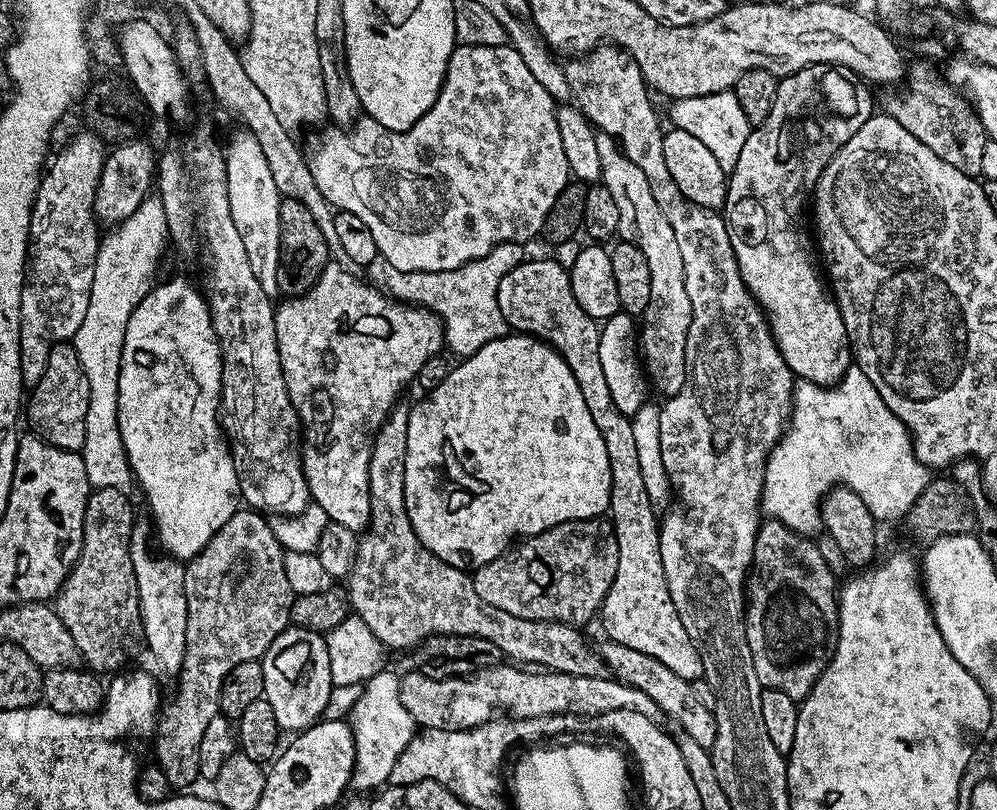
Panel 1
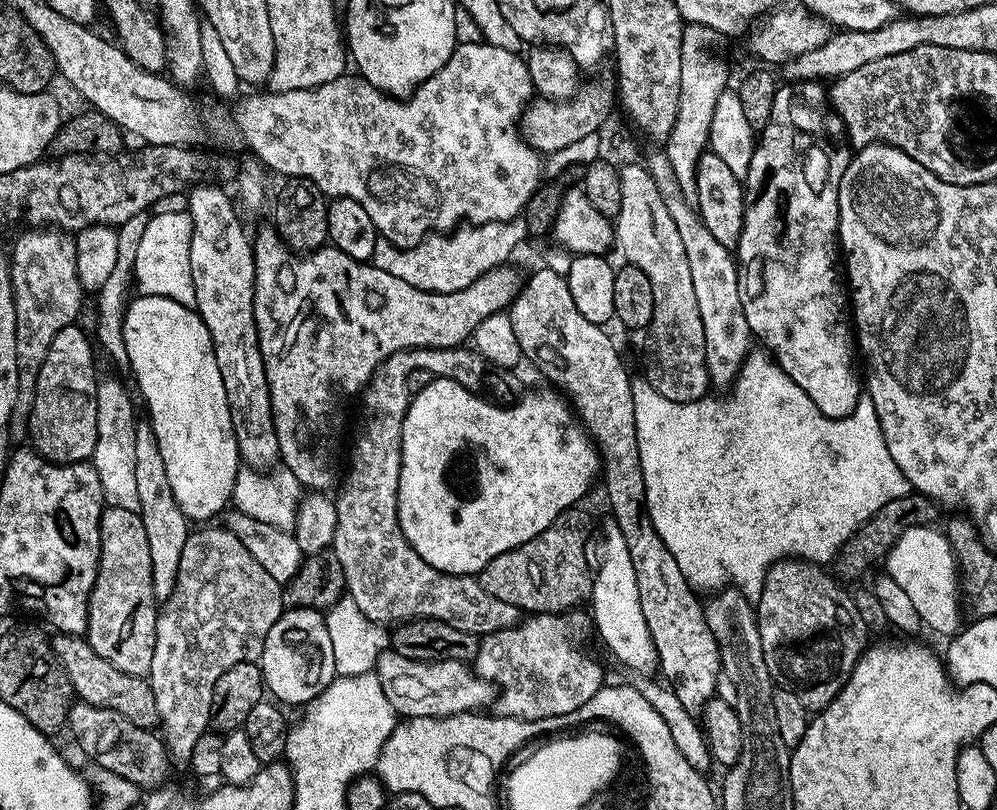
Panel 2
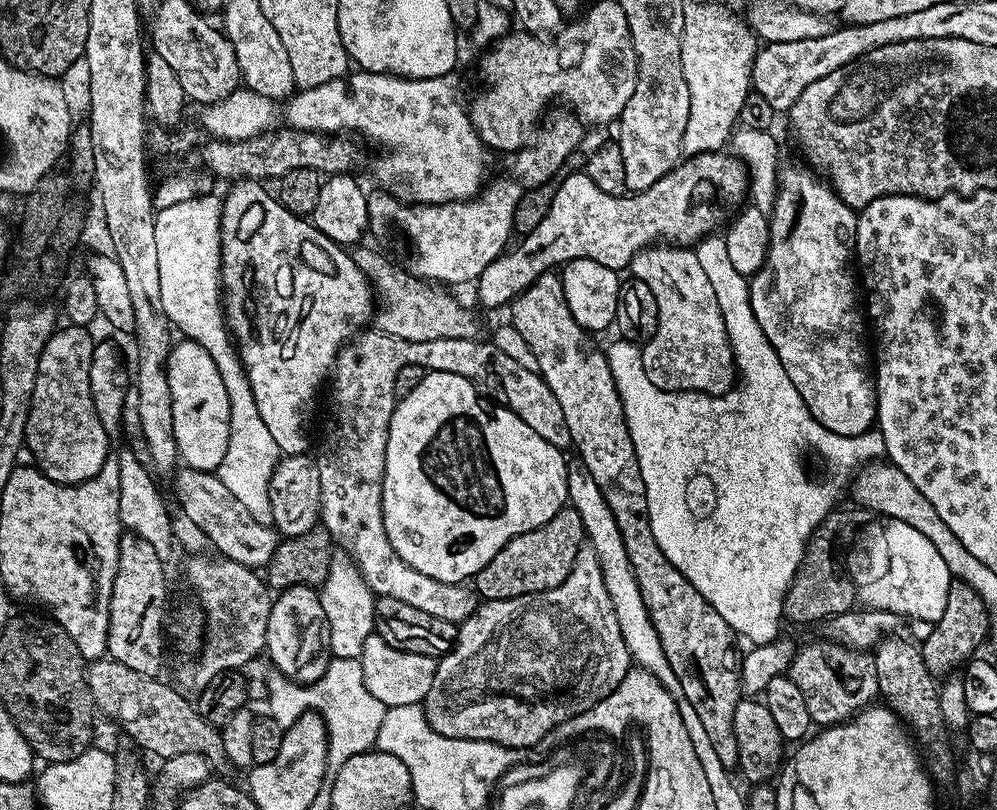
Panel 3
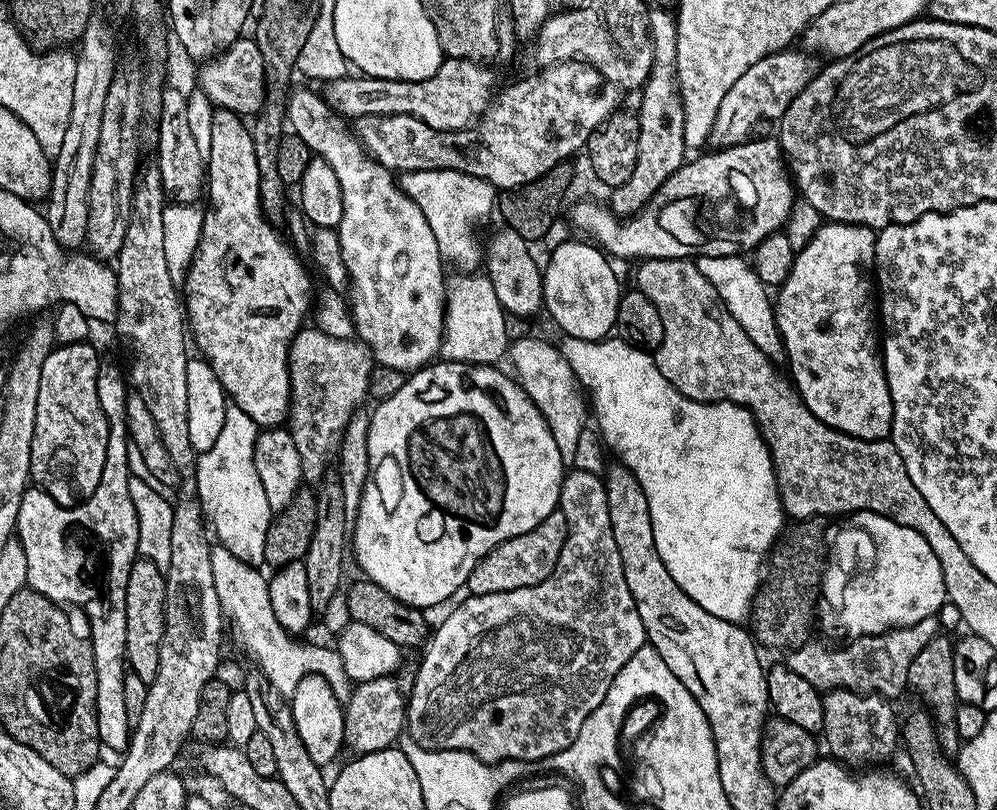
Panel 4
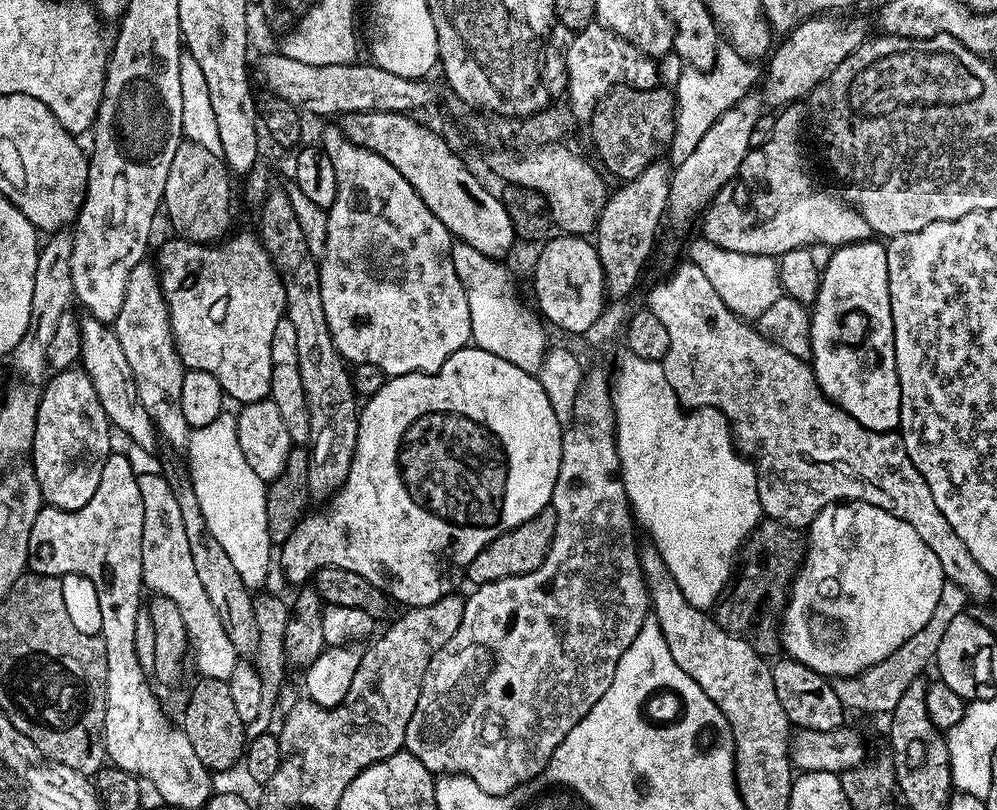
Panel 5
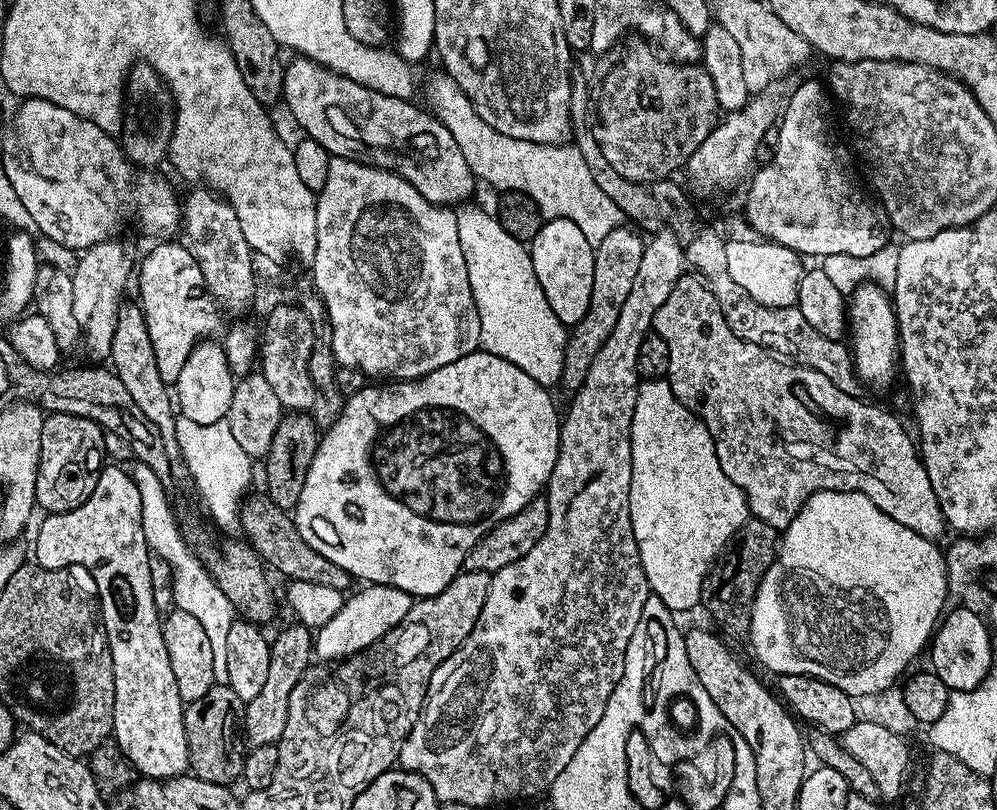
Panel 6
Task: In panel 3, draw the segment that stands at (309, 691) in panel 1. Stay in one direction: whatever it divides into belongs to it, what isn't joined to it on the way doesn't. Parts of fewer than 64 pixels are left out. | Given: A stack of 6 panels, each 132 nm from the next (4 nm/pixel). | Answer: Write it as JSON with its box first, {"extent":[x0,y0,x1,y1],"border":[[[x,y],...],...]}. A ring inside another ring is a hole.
{"extent":[264,586,330,684],"border":[[[294,586],[273,599],[264,646],[266,656],[272,659],[276,667],[273,669],[279,675],[295,680],[297,684],[314,684],[325,676],[330,663],[327,652],[328,626],[316,588]]]}

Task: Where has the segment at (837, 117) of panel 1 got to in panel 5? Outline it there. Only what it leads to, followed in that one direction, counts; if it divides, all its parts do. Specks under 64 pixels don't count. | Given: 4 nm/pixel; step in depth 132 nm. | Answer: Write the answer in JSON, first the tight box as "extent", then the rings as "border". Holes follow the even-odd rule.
{"extent":[808,239,900,432],"border":[[[879,239],[844,244],[829,255],[828,265],[820,273],[816,301],[810,305],[808,342],[810,367],[827,400],[846,410],[846,414],[866,430],[894,432],[899,429],[900,383],[894,358],[894,318],[890,310],[886,247]]]}

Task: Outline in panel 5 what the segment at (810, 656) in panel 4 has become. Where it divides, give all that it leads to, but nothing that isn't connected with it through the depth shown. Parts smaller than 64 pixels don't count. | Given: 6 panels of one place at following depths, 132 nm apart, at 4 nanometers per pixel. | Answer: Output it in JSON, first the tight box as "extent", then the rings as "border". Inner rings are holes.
{"extent":[833,582,968,714],"border":[[[946,582],[934,612],[922,630],[908,638],[890,658],[868,667],[858,676],[837,677],[833,681],[834,692],[838,695],[838,700],[842,702],[844,708],[850,712],[854,709],[866,714],[890,714],[894,707],[898,706],[898,701],[902,695],[906,694],[906,689],[909,688],[910,683],[919,679],[927,666],[929,668],[933,663],[947,627],[950,626],[954,618],[965,613],[966,603],[968,603],[968,597],[965,592],[956,584]]]}

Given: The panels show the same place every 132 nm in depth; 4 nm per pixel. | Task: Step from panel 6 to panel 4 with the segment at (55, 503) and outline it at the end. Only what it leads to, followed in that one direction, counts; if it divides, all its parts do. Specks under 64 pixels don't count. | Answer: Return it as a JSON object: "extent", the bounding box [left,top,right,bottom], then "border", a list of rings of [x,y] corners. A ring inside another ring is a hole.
{"extent":[30,342,108,504],"border":[[[92,342],[62,344],[53,348],[42,362],[42,382],[38,382],[38,410],[34,418],[34,442],[30,442],[30,480],[54,502],[83,504],[94,494],[108,457],[108,415],[98,402],[98,370],[102,357]]]}

